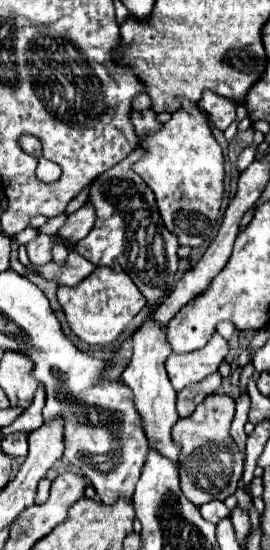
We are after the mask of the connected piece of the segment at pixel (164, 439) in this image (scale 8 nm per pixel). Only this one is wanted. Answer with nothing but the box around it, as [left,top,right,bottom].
[122,320,180,464]

